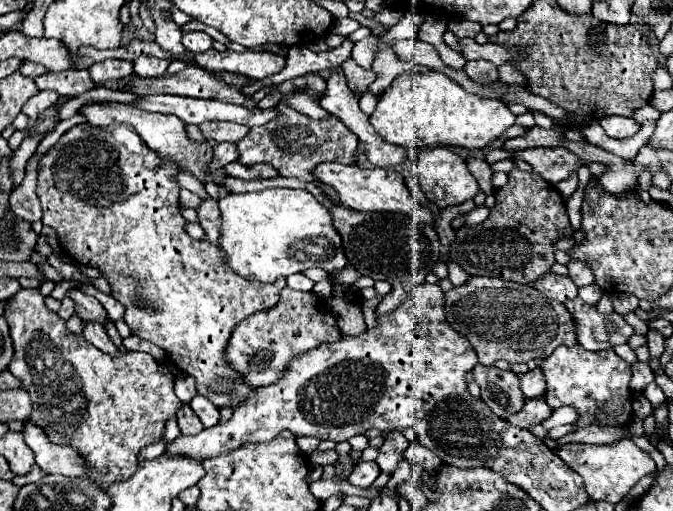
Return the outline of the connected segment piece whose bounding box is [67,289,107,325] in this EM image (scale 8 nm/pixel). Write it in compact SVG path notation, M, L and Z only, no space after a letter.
M69 289L67 297L71 297L75 301L75 313L81 319L91 319L91 321L97 321L97 323L105 325L107 313L105 313L103 305L95 297L85 295L81 289Z

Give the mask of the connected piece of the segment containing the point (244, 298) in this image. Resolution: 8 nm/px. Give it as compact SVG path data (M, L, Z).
M77 125L77 127L69 129L65 135L61 135L57 145L41 157L37 173L39 173L37 175L37 197L39 197L41 209L43 209L43 217L41 217L43 225L49 225L57 231L63 251L73 261L97 267L101 271L101 275L111 285L111 295L125 307L123 319L129 325L131 333L163 347L167 351L171 363L175 363L181 373L195 377L197 393L205 395L215 407L233 407L235 409L239 403L243 403L243 399L247 399L247 395L253 391L253 387L243 383L241 375L235 375L235 371L229 371L229 367L225 365L223 351L227 347L227 339L231 337L231 327L235 327L235 323L243 321L247 315L251 315L259 309L271 309L279 301L279 293L287 285L285 277L279 277L275 283L251 283L249 279L239 279L239 275L231 275L231 271L223 271L223 263L219 263L219 259L217 259L219 249L207 241L191 239L185 231L185 219L179 213L179 185L175 181L175 175L179 171L175 171L175 167L167 167L165 163L159 163L159 157L151 155L151 151L147 151L147 145L143 143L143 139L139 139L139 135L135 135L135 131L131 131L131 127L119 125L119 127L101 129L101 127L93 127L93 125Z

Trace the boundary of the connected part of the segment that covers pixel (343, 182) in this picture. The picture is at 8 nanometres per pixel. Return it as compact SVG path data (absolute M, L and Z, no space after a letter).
M319 163L313 169L313 177L317 185L327 185L337 191L341 205L355 211L399 211L411 213L417 201L411 197L407 183L401 173L393 169L361 169L357 165L341 165L341 163Z

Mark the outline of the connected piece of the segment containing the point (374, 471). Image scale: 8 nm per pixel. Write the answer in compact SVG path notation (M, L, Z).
M375 461L371 463L357 463L353 473L347 477L347 481L355 487L371 487L371 483L375 481L375 477L379 475L379 465Z

